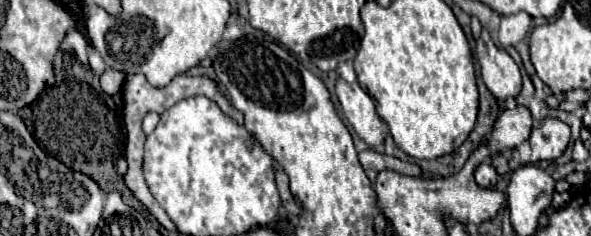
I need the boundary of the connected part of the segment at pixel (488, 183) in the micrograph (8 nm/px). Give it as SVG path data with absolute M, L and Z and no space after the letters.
M482 162L478 168L476 168L476 182L478 186L482 188L494 188L496 186L496 168L490 164L490 162Z

